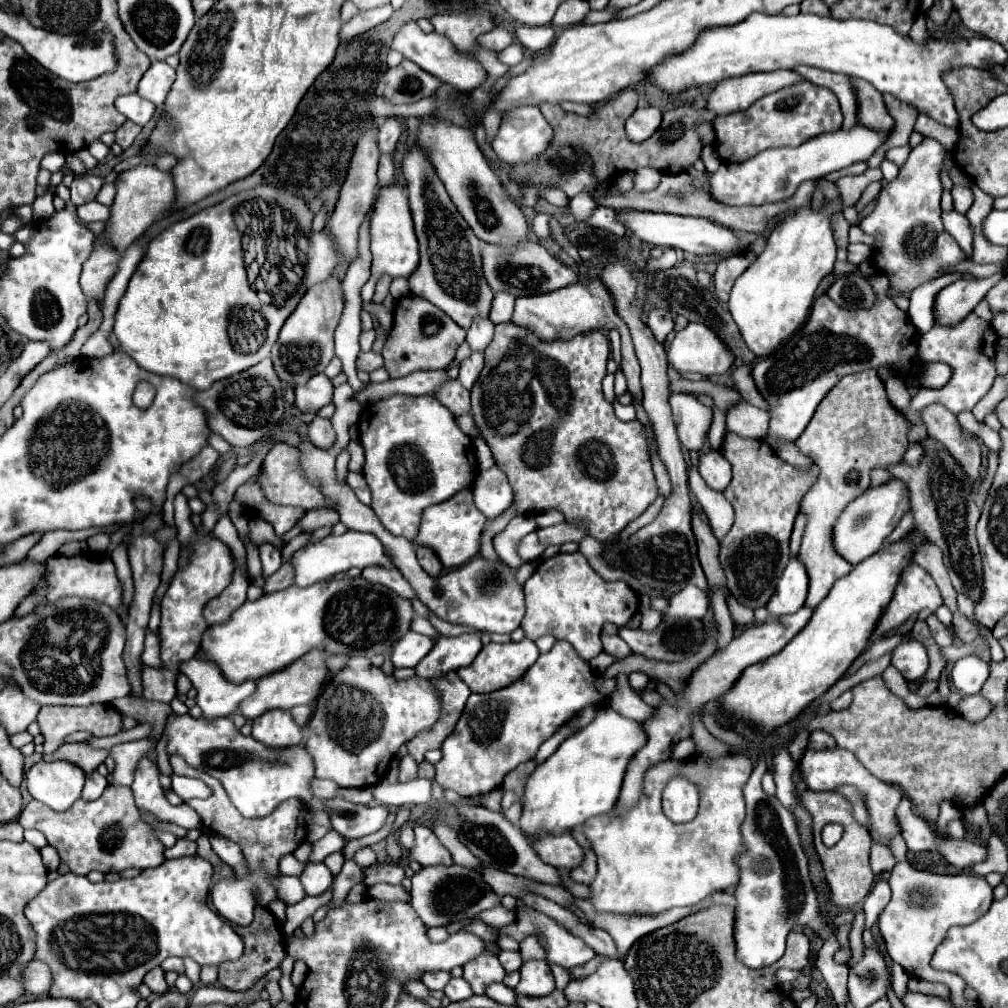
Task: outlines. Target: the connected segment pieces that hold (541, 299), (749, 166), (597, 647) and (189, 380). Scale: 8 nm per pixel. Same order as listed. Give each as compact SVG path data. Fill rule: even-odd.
M583 278L581 282L575 282L561 290L527 296L527 298L517 298L513 322L521 324L521 326L529 326L539 338L545 338L545 340L565 340L565 338L573 338L575 334L581 334L581 332L609 331L611 328L617 328L621 332L621 368L627 380L628 391L636 399L642 399L640 365L634 351L629 328L619 318L613 298L611 298L611 292L605 288L601 278Z
M857 124L853 130L837 130L833 134L821 134L819 138L811 138L807 142L803 142L797 148L771 148L771 150L763 150L757 156L739 162L739 164L721 164L717 172L711 174L709 186L711 186L711 196L727 206L763 206L763 204L771 204L771 202L783 202L787 198L791 198L795 194L795 190L799 188L801 182L807 180L817 180L823 178L835 170L841 170L845 166L851 166L853 162L863 162L869 160L871 154L877 150L877 146L881 146L881 142L885 142L889 134L887 132L873 132L861 124Z
M579 552L557 554L543 560L535 574L525 582L525 600L527 612L521 628L527 638L537 640L551 634L557 640L567 640L585 660L603 652L597 634L603 624L613 623L623 627L639 610L639 596L635 590L631 590L625 582L605 582Z
M281 194L281 206L261 198L245 200L235 206L233 196L171 224L149 242L141 266L119 300L113 324L119 350L129 354L143 370L163 376L169 374L197 390L207 390L213 382L261 362L269 356L283 322L297 308L307 288L333 276L339 264L335 240L327 230L313 232L311 222L313 212L303 198ZM283 272L287 272L289 280L281 276ZM279 298L281 306L273 306Z

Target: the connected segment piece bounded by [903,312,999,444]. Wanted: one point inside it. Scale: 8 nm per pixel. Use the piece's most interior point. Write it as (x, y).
(969, 347)

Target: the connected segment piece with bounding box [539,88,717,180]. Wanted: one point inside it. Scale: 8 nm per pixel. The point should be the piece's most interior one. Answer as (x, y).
(676, 145)

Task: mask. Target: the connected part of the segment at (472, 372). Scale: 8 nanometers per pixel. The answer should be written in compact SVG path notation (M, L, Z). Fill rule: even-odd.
M471 354L471 358L467 358L465 362L461 362L459 382L461 382L467 390L471 390L473 384L477 382L481 370L483 370L483 354Z

